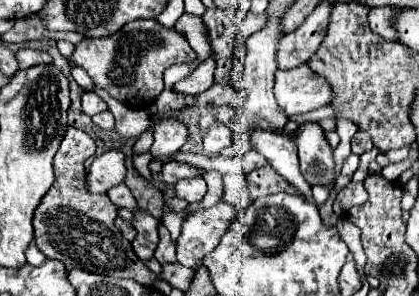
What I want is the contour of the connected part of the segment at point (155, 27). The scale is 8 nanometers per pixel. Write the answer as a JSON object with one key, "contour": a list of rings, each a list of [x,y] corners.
{"contour":[[[134,20],[124,28],[106,38],[84,38],[76,44],[74,52],[68,56],[70,66],[80,66],[94,80],[96,86],[104,88],[120,100],[130,104],[136,100],[136,108],[146,108],[152,98],[164,90],[162,74],[172,64],[194,62],[196,54],[188,40],[174,28],[164,28],[158,20]]]}

